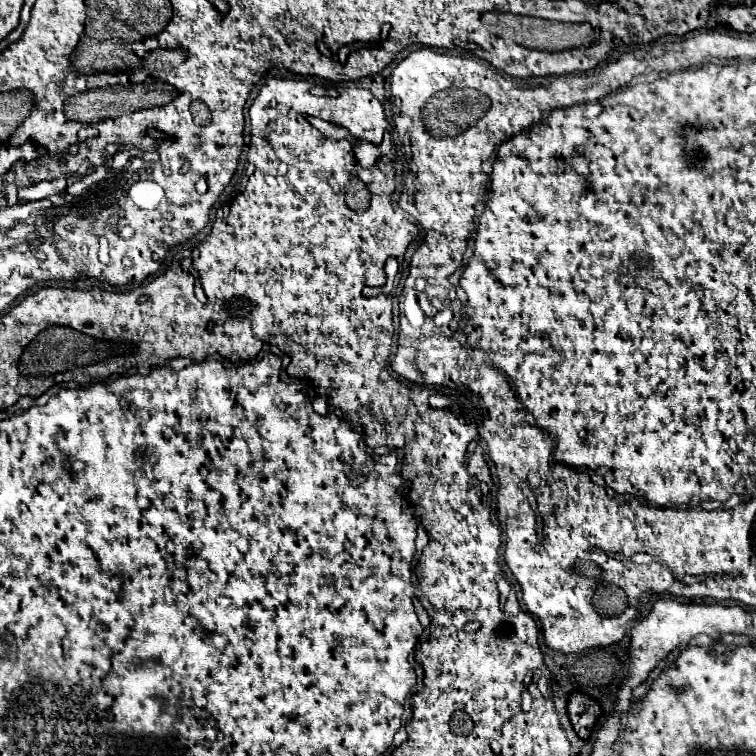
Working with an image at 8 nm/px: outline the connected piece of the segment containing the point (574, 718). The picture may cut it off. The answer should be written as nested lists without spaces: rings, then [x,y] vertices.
[[[572,693],[568,697],[568,717],[570,723],[580,739],[588,739],[592,735],[592,725],[596,725],[596,719],[600,717],[600,707],[594,699],[590,699],[584,693]]]

